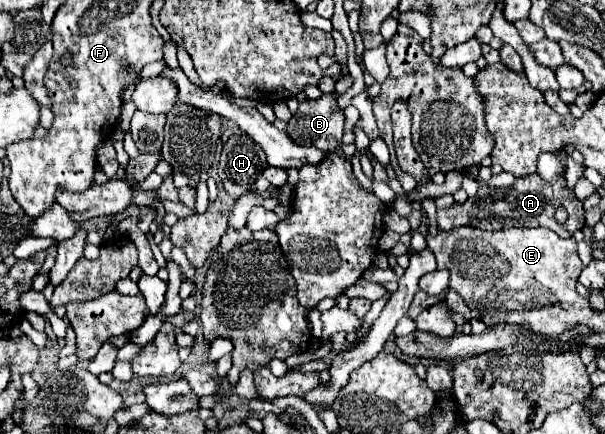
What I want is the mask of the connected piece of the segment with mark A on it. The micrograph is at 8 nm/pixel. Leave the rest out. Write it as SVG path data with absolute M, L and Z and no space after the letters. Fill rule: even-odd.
M536 173L530 177L518 179L512 187L496 189L490 185L480 185L478 193L470 197L466 203L454 203L448 209L438 209L438 227L444 231L450 231L454 227L462 225L474 225L482 227L486 231L496 231L498 227L550 227L556 231L560 237L572 237L576 229L584 227L584 209L582 203L574 197L570 189L566 189L564 177L560 177L556 183L546 183L542 181ZM562 205L568 209L570 217L564 225L558 225L554 221L554 209Z

